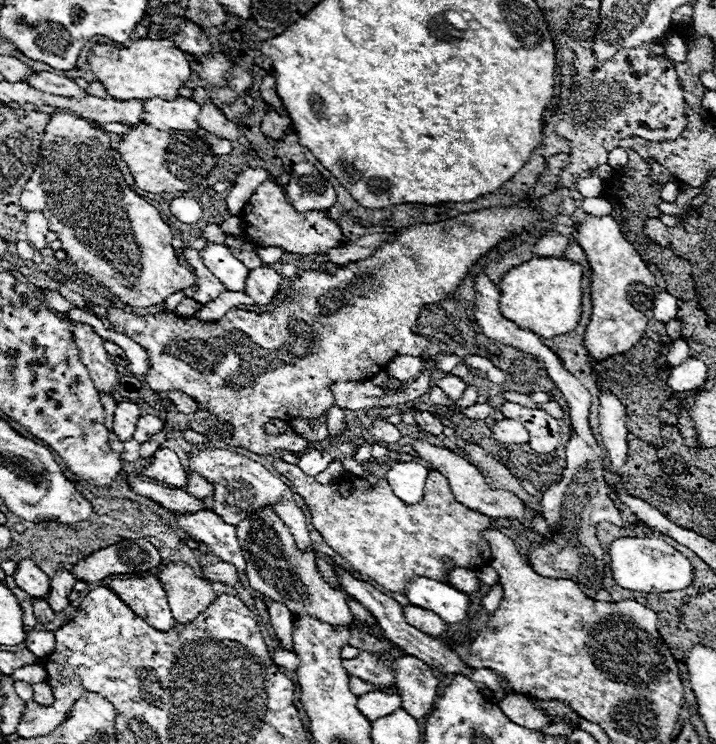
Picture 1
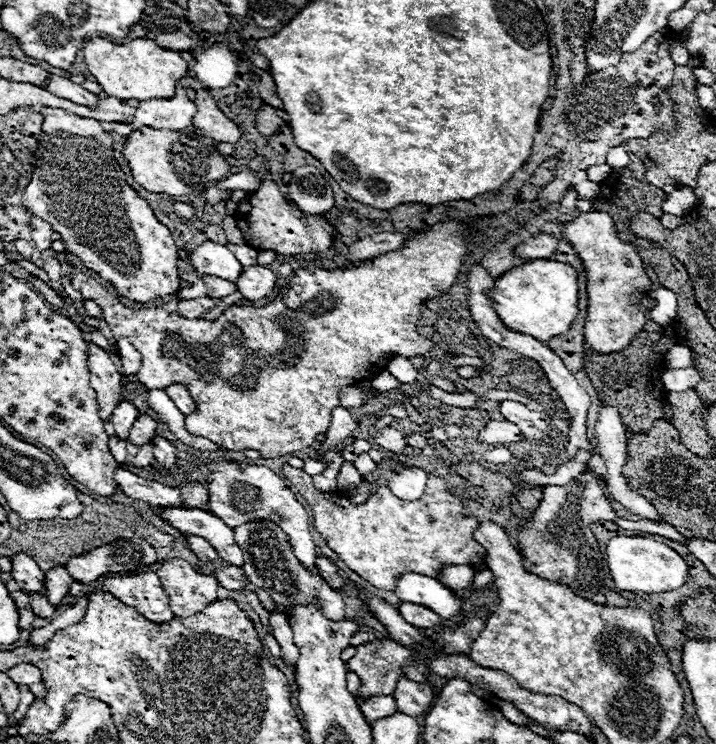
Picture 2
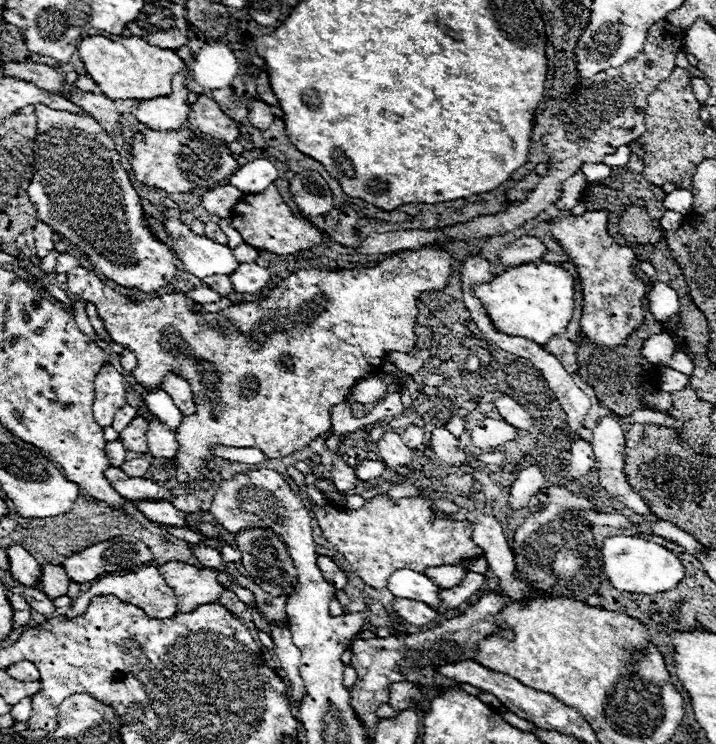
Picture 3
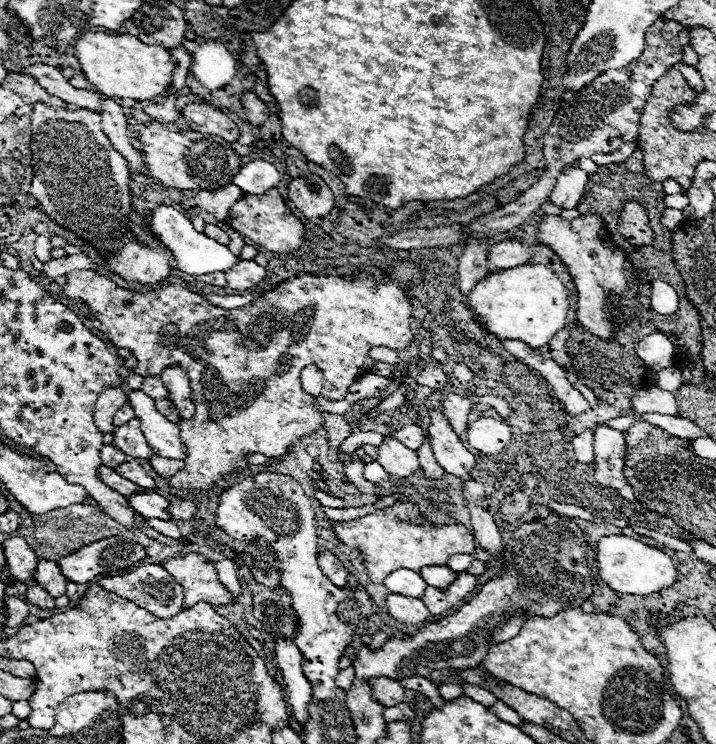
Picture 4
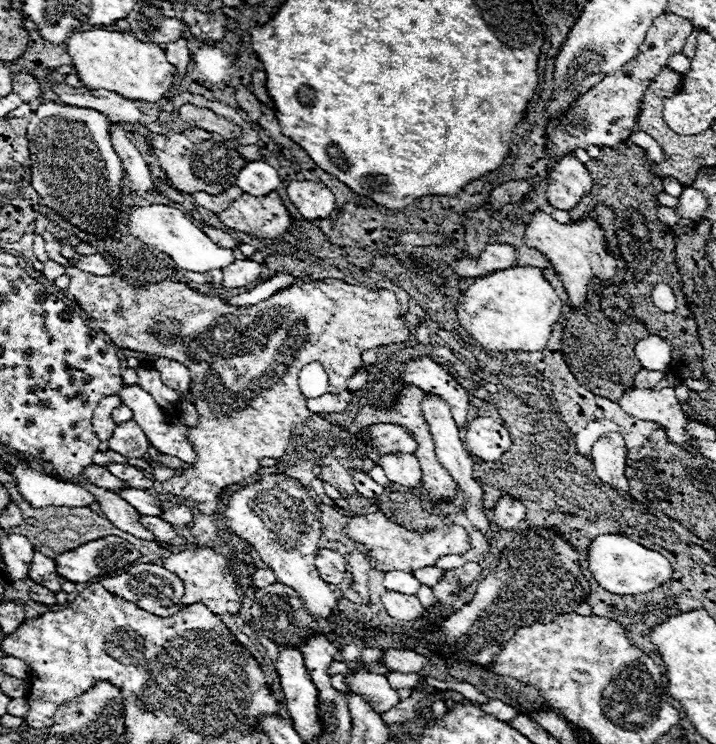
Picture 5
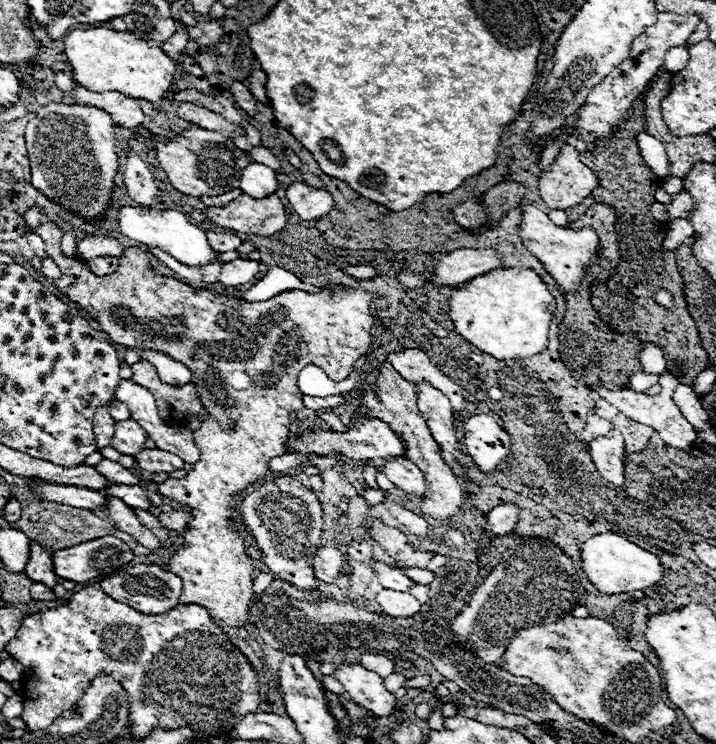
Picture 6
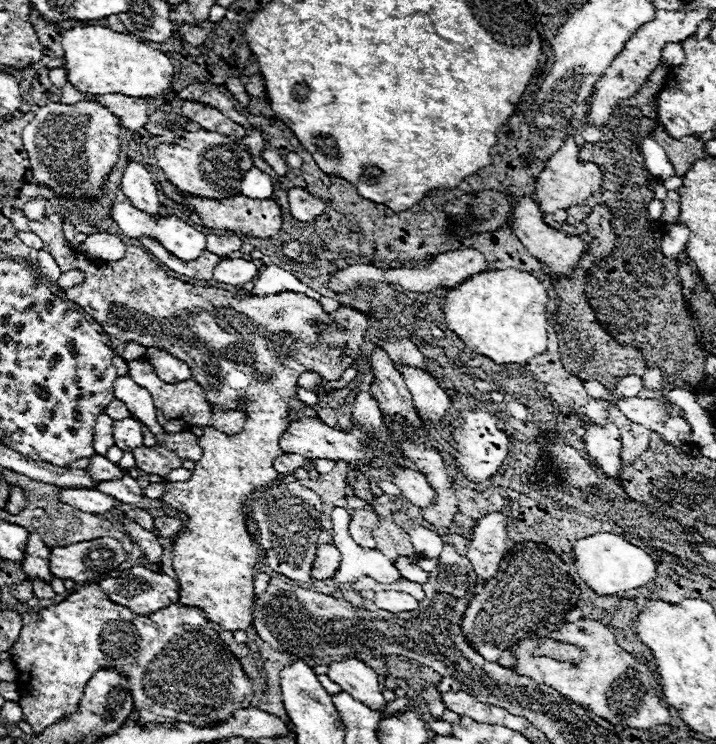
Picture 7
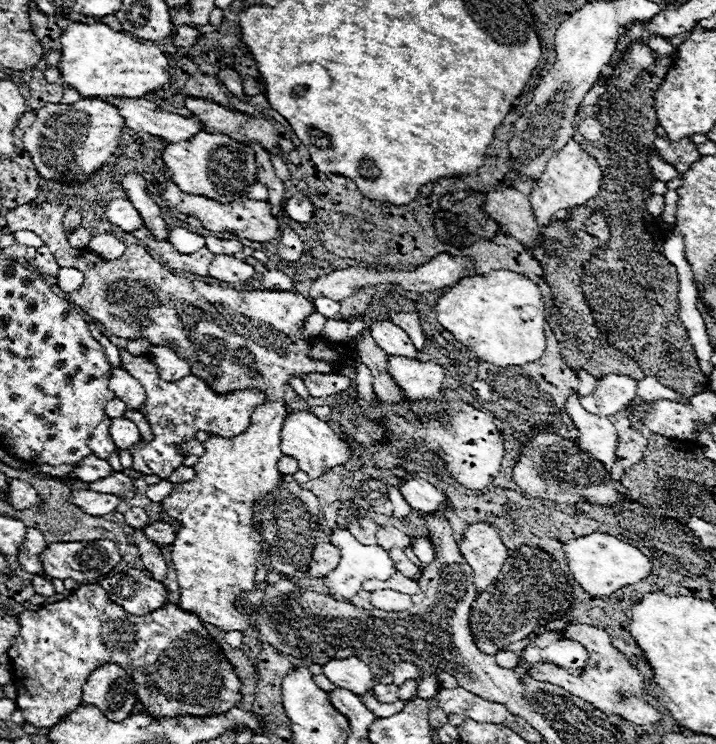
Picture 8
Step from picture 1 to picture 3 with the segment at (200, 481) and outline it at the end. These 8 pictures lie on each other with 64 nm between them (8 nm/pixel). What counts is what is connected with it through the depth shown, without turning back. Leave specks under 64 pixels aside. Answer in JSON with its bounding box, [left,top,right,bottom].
[172,494,202,514]

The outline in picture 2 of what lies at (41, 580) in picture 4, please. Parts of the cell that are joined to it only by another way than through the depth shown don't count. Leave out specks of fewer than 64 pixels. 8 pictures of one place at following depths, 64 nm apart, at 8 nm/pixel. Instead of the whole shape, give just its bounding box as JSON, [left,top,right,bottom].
[44,566,74,608]

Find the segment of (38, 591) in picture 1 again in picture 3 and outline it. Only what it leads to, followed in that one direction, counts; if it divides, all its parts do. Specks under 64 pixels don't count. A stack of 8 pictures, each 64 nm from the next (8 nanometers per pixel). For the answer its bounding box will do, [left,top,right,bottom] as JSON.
[6,542,40,586]

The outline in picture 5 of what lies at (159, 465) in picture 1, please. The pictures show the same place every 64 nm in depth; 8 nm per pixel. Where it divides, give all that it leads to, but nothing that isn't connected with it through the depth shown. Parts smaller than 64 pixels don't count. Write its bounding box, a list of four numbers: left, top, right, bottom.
[118,384,196,464]

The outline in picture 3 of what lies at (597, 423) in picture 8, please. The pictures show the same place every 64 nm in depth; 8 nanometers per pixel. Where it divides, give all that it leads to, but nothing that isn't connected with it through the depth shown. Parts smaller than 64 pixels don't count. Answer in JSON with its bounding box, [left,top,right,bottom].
[592,416,652,514]

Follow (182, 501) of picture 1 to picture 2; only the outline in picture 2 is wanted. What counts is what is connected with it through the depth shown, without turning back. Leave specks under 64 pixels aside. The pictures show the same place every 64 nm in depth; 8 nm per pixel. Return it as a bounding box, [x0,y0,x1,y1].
[114,468,180,506]

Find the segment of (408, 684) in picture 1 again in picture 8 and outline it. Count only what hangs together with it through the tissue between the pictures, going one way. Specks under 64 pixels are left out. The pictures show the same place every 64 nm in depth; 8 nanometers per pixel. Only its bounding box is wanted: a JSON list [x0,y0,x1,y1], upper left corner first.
[322,658,374,696]

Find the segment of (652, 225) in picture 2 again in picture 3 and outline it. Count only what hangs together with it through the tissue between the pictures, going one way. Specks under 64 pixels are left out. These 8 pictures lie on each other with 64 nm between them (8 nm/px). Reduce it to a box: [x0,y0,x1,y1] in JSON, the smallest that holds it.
[618,206,658,244]

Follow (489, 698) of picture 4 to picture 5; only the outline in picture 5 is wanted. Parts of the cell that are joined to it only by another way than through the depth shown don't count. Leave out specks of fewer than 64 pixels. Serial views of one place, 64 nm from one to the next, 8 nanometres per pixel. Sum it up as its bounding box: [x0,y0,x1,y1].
[423,677,490,703]

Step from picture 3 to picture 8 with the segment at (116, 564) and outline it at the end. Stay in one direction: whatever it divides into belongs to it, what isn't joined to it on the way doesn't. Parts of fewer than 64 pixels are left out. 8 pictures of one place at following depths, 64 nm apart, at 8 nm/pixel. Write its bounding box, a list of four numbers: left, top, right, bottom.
[40,540,122,584]

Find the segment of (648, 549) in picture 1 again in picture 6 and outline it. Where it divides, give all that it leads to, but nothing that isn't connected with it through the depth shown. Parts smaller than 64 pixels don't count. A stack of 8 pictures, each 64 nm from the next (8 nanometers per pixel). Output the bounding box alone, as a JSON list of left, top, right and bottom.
[580,532,662,594]

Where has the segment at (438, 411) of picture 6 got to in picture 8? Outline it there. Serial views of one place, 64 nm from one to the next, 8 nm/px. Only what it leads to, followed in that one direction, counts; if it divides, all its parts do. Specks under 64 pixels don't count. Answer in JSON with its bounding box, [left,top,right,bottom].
[388,356,444,400]

